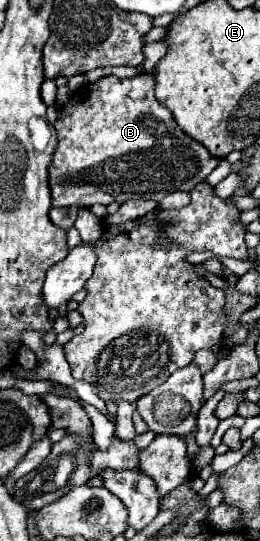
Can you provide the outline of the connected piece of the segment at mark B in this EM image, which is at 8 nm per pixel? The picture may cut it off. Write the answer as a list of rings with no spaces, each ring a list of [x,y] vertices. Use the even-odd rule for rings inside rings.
[[[149,73],[125,79],[107,75],[95,83],[83,85],[71,95],[71,101],[61,107],[55,129],[59,145],[49,169],[53,207],[91,207],[95,203],[109,205],[113,201],[125,203],[129,199],[151,199],[159,203],[163,197],[175,191],[191,191],[221,161],[219,157],[209,155],[201,143],[181,131],[167,107],[157,101],[155,79]]]

